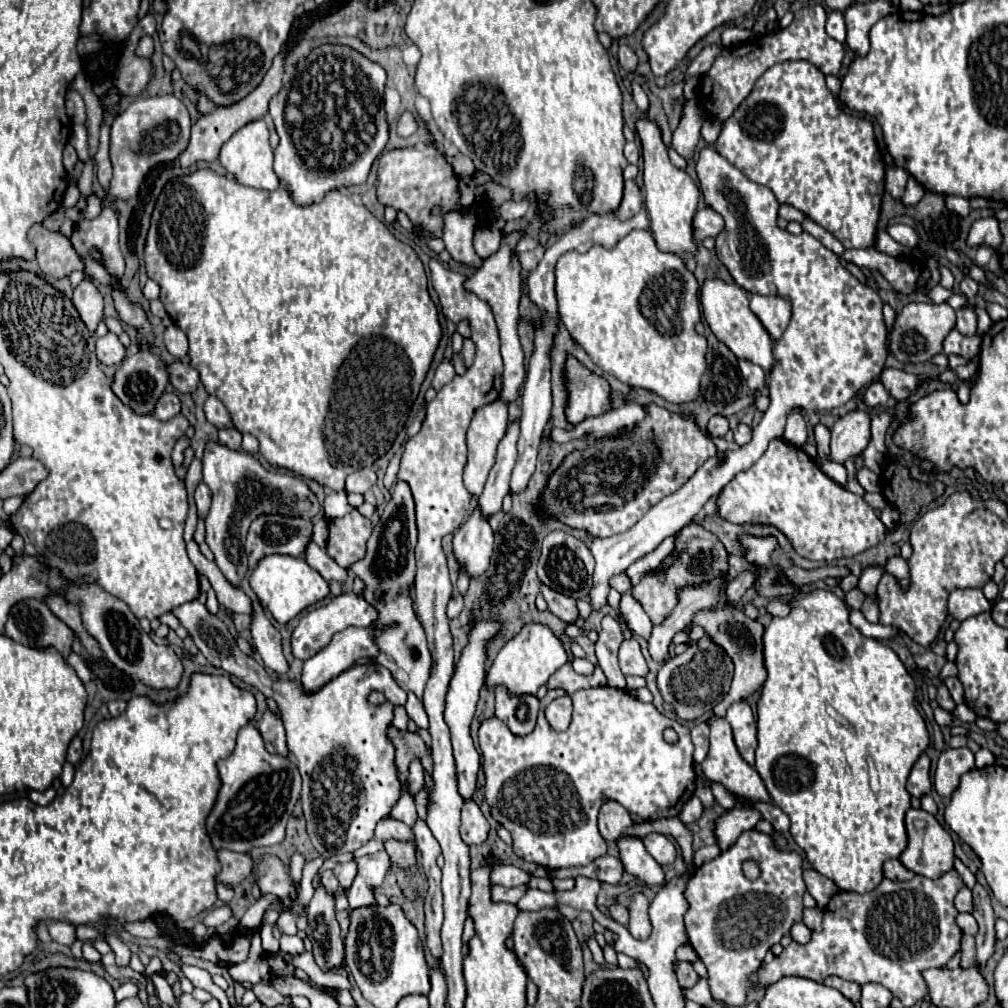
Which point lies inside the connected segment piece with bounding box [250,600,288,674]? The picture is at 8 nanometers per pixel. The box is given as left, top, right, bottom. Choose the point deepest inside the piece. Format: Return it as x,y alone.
266,639

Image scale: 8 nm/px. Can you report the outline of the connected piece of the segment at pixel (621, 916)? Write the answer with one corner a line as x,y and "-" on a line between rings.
612,904
612,906
610,906
610,914
612,914
612,918
614,918
616,922
620,922
622,926
628,924
628,908
626,908
626,906
622,906
622,904

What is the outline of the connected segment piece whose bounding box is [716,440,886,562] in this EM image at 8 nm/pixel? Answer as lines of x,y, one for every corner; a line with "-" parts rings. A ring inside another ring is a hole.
772,440
770,448
718,494
716,508
720,518
732,524
774,526
778,528
798,556
808,560
848,558
876,546
886,536
886,526
864,502
862,496
848,492
830,480
804,450
782,440

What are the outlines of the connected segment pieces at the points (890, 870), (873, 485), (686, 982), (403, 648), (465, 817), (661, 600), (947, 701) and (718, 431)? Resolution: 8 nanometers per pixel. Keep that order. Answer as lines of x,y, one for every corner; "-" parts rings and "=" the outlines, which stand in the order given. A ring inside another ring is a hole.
888,860
888,862
884,862
882,872
884,872
884,878
888,878
888,880
912,880
912,876
914,876
910,870
906,870
900,864
900,860
=
862,468
858,474
856,474
860,486
866,490
866,492
880,492
880,482
878,482
878,476
868,470
868,468
=
677,961
676,976
682,988
692,988
699,980
692,965
686,961
=
396,482
392,500
384,508
380,516
380,524
374,528
368,540
368,554
364,560
352,566
352,572
364,580
364,598
378,608
376,626
382,626
382,634
376,638
380,654
376,662
388,668
394,680
406,692
414,692
420,700
424,694
424,684
428,682
432,656
428,652
428,642
424,636
424,628
418,622
412,600
408,596
408,588
414,582
414,546
416,546
416,522
414,522
414,500
406,482
=
466,800
462,806
462,824
460,824
460,834
464,844
482,844
488,836
488,822
482,816
480,808
472,802
=
688,524
676,534
676,550
682,550
678,562
674,562
668,570
662,570
660,574
642,578
642,582
632,588
632,596
642,604
642,608
650,616
652,624
660,624
672,612
672,608
678,602
678,598
676,598
678,588
682,588
686,584
698,584
702,580
710,580
710,578
718,576
720,572
728,570
726,548
712,532
704,530
698,524
=
940,684
938,686
938,692
936,692
936,700
938,700
938,704
944,708
944,710
948,710
948,712
952,712
954,710
954,700
952,700
952,696
950,696
950,692
948,692
948,688
944,686
944,684
=
716,414
710,418
708,422
708,432
712,436
724,436
728,432
728,418
722,416
722,414

